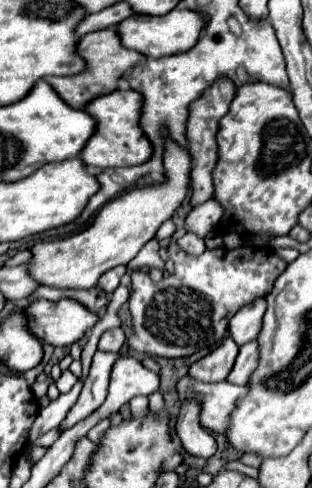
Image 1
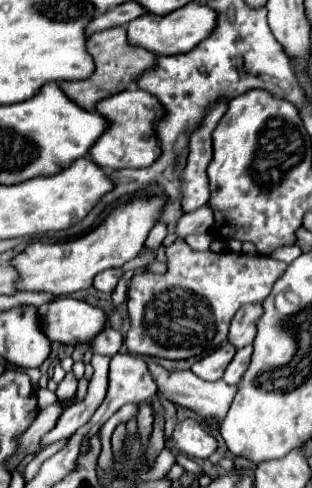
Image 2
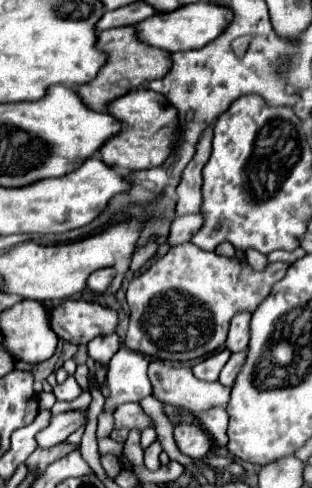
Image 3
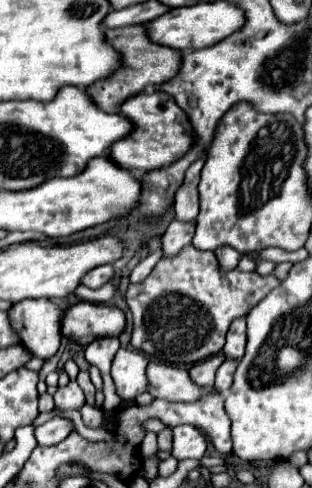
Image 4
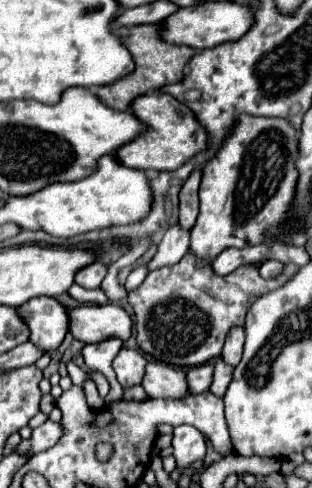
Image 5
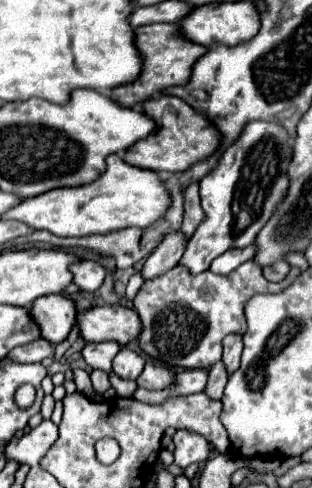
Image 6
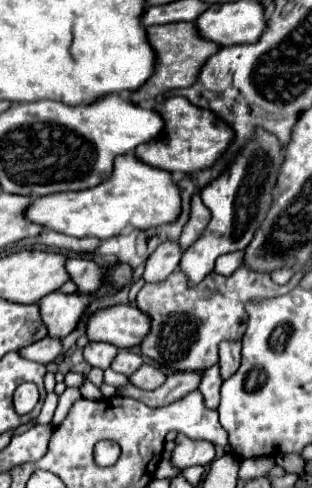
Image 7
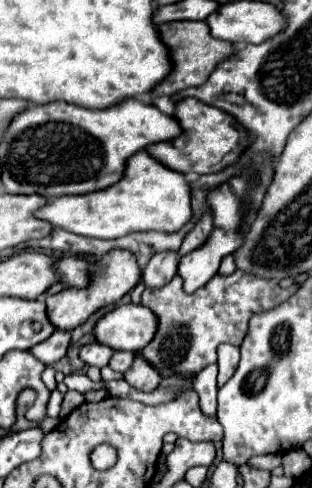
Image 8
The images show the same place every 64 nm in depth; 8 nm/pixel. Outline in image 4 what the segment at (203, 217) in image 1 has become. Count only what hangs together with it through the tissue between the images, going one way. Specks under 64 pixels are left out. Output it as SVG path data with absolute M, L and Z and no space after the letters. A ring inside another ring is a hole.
M172 220L170 226L166 228L164 236L162 236L162 250L164 250L164 256L174 256L178 254L184 246L190 244L192 236L194 236L194 226L196 222L180 222L180 220Z

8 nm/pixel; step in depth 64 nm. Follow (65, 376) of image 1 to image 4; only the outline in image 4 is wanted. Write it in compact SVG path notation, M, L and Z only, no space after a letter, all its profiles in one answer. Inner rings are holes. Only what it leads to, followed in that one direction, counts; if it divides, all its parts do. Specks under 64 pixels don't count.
M70 380L66 386L58 386L54 394L54 402L56 402L56 408L60 410L66 410L66 408L78 410L80 406L84 406L84 392L80 390L76 380Z

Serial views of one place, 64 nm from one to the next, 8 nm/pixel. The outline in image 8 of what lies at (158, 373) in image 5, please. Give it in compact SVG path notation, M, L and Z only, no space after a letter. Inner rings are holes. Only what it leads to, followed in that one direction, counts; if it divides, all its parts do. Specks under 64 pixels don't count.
M136 356L132 368L124 374L124 380L138 388L138 390L144 390L144 392L152 392L154 388L158 388L158 384L162 382L162 376L160 372L156 372L156 368L152 368L144 358Z

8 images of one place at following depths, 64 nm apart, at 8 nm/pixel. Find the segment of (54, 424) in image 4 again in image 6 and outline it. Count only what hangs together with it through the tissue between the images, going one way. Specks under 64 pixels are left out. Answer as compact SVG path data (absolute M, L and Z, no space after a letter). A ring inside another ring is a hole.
M44 420L40 426L32 428L30 434L24 434L22 438L12 438L6 446L4 454L10 460L16 460L20 464L36 466L40 458L48 452L48 448L56 442L58 426L52 424L52 420Z

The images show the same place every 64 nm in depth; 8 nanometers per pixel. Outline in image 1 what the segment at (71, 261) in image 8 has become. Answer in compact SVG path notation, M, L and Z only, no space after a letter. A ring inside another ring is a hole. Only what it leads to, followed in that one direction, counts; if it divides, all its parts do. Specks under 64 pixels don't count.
M116 266L116 268L108 270L108 272L104 272L100 276L100 280L98 280L98 286L102 286L108 294L112 294L118 288L118 284L120 284L122 274L126 274L126 266Z

